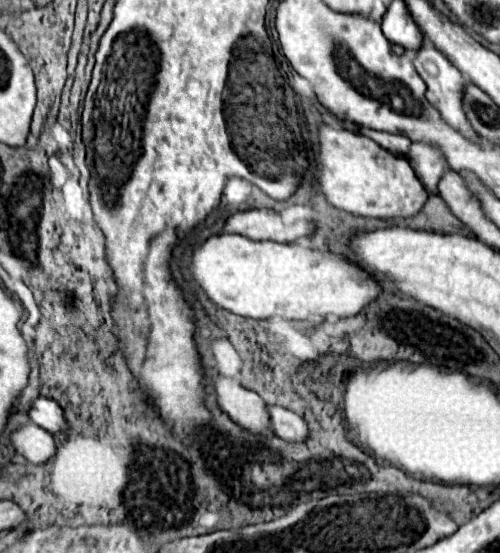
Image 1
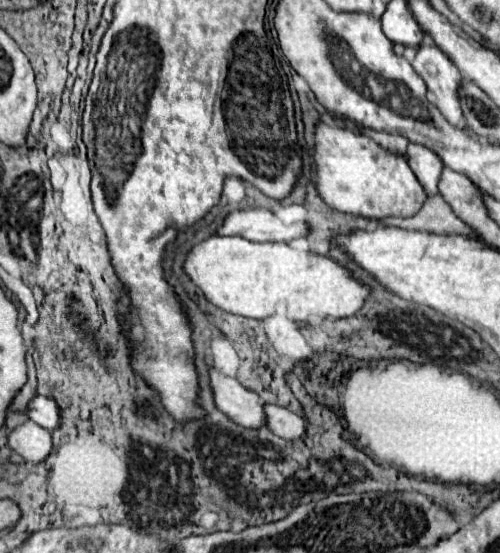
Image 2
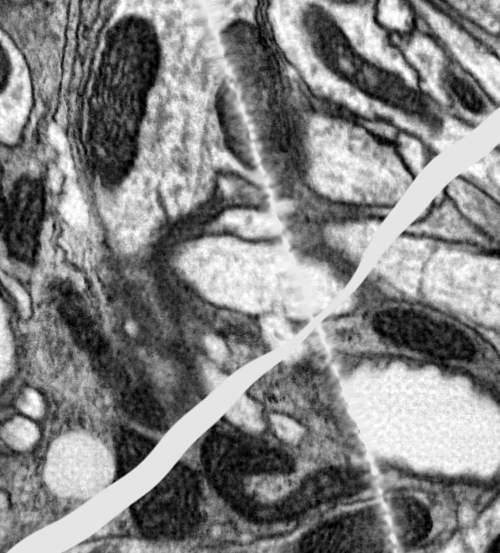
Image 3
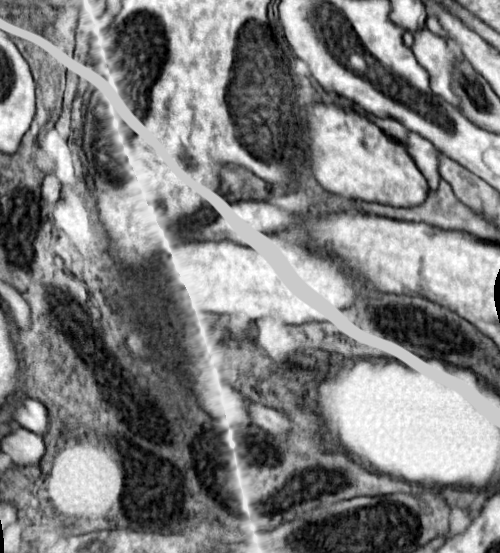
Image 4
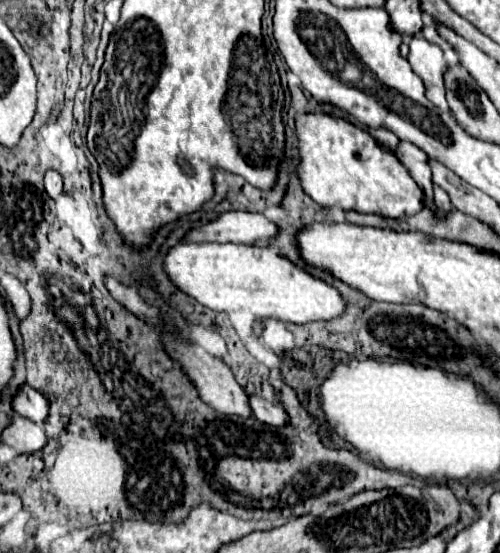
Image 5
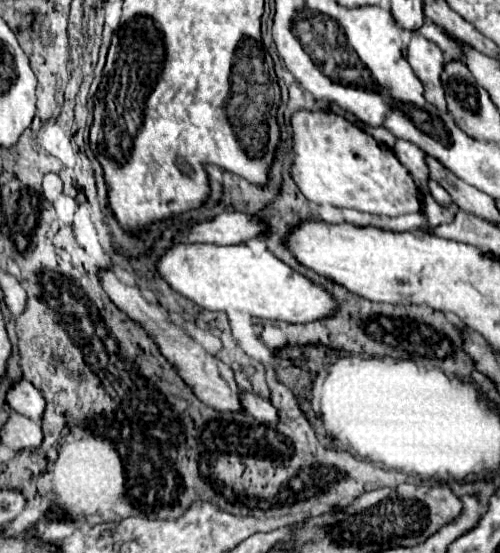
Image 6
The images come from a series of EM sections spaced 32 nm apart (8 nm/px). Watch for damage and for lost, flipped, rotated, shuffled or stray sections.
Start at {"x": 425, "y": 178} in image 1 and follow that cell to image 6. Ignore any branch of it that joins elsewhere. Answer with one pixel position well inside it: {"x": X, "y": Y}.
{"x": 412, "y": 157}

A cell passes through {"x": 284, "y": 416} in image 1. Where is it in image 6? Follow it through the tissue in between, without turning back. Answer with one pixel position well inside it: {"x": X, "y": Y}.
{"x": 257, "y": 407}

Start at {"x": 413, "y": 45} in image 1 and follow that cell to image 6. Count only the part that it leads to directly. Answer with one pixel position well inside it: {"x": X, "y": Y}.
{"x": 407, "y": 2}

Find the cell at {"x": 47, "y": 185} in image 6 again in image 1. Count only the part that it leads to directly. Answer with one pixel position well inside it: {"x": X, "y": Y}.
{"x": 60, "y": 174}

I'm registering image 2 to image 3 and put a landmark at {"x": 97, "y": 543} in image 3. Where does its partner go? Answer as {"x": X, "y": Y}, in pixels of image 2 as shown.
{"x": 87, "y": 529}

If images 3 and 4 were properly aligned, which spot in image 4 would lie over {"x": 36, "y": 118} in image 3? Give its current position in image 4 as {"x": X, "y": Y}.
{"x": 37, "y": 126}

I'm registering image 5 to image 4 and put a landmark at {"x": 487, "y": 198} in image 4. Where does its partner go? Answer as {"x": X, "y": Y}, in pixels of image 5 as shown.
{"x": 483, "y": 207}

